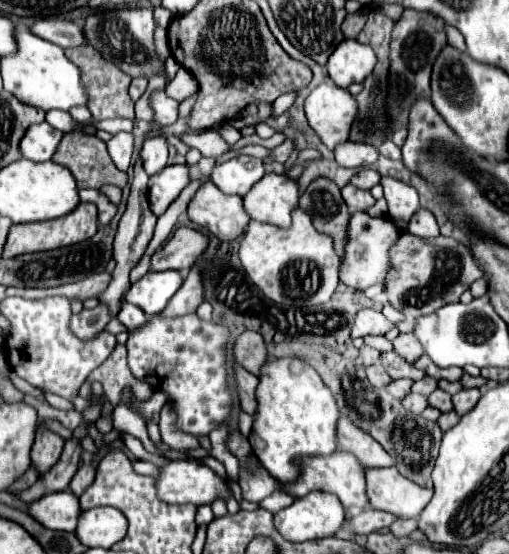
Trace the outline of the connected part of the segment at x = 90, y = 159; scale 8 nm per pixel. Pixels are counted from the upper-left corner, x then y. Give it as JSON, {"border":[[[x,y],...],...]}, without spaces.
{"border":[[[78,125],[76,131],[72,133],[66,133],[58,145],[58,151],[54,153],[52,157],[54,163],[58,165],[64,165],[72,171],[78,187],[92,187],[92,189],[98,189],[102,185],[116,185],[116,187],[124,187],[128,183],[128,175],[124,171],[118,171],[116,165],[112,163],[108,151],[106,151],[106,143],[100,141],[96,135],[84,135],[82,133],[82,125]]]}

